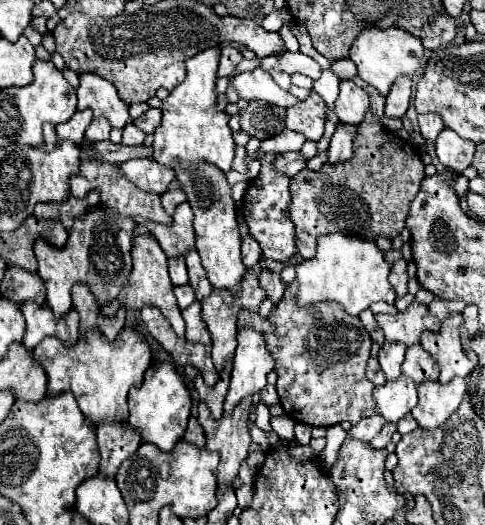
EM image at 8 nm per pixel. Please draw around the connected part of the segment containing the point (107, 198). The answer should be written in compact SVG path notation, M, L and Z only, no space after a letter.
M81 155L81 167L79 173L71 177L71 195L77 199L83 199L89 191L97 189L101 193L101 207L103 209L113 209L117 211L121 217L143 217L147 221L157 221L157 223L173 223L171 215L167 215L161 207L161 197L155 193L145 193L139 191L139 187L135 187L133 183L127 183L127 179L123 179L123 175L119 175L115 171L117 165L111 163L95 163L95 159L87 159L85 155Z

